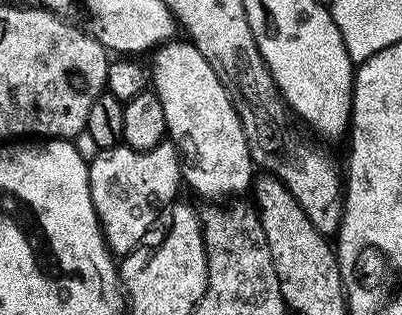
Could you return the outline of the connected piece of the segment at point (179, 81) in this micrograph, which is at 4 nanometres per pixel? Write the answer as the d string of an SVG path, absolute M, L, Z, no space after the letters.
M173 39L157 48L151 54L150 85L162 99L162 111L166 111L167 136L182 162L182 181L194 189L204 199L236 199L239 193L247 194L254 180L254 162L250 155L250 147L246 143L246 135L242 131L242 123L232 106L226 87L218 79L214 67L206 63L206 59L187 40Z

